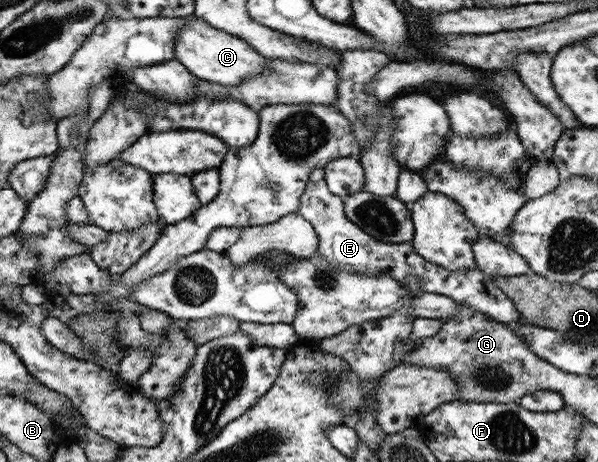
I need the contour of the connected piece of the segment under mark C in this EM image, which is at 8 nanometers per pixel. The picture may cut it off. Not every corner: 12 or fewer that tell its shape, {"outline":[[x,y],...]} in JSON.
{"outline":[[198,17],[175,59],[199,80],[238,86],[267,70],[245,40]]}

